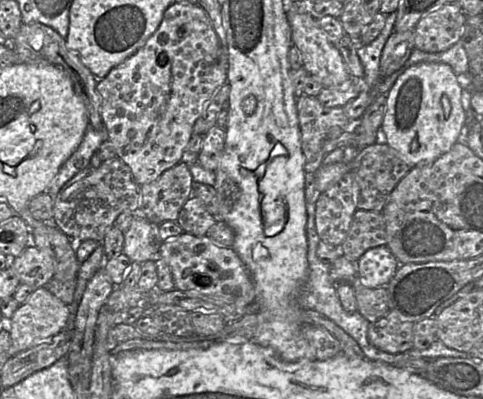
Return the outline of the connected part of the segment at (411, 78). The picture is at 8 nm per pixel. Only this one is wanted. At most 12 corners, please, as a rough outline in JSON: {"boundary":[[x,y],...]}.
{"boundary":[[445,63],[407,68],[381,138],[411,168],[458,142],[466,114]]}

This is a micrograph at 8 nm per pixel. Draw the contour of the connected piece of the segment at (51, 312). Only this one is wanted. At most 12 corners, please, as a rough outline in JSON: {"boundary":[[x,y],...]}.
{"boundary":[[43,286],[9,321],[13,357],[69,327],[70,306]]}

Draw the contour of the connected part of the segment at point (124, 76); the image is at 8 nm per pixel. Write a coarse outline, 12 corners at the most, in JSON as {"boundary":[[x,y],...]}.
{"boundary":[[174,2],[98,80],[139,185],[181,161],[227,82],[198,4]]}

